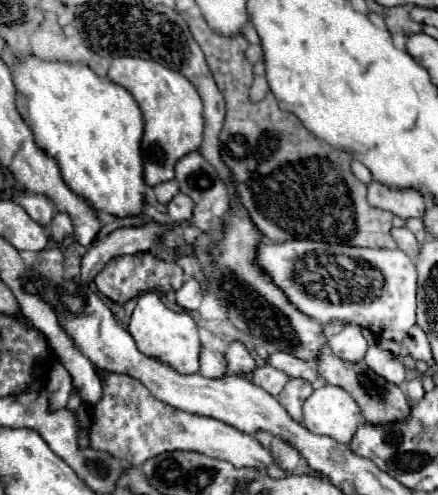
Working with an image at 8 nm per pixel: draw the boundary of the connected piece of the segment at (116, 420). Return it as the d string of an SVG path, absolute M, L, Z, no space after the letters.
M96 368L96 372L102 380L102 398L92 406L90 446L94 450L108 452L132 466L142 466L148 458L172 450L194 450L240 468L248 466L266 470L272 464L272 454L268 454L254 436L244 434L216 418L176 410L154 398L144 384L128 374L106 372L100 368Z

